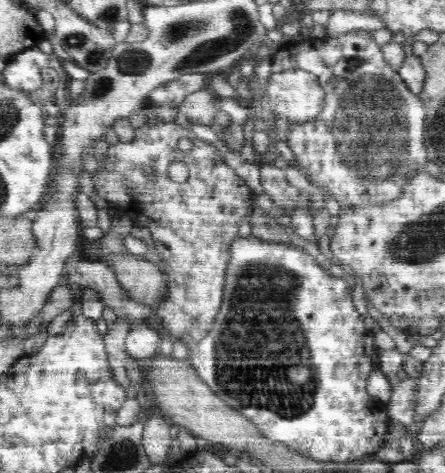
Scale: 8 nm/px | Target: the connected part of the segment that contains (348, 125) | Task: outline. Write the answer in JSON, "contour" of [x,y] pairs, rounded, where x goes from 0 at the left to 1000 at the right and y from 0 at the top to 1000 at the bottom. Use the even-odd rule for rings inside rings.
{"contour":[[[816,63],[782,66],[760,78],[728,78],[728,82],[712,82],[710,78],[692,76],[679,82],[679,87],[647,87],[631,89],[625,108],[607,121],[611,129],[611,154],[631,154],[645,148],[679,146],[703,156],[724,182],[730,195],[730,222],[724,230],[724,239],[715,247],[685,256],[683,260],[649,258],[647,281],[636,288],[647,311],[661,323],[665,334],[665,349],[674,357],[688,362],[690,381],[697,383],[706,393],[717,395],[724,404],[742,408],[746,421],[755,421],[764,429],[766,438],[800,438],[800,433],[849,433],[849,429],[872,429],[872,425],[885,425],[903,412],[908,404],[908,391],[912,383],[930,370],[930,362],[948,362],[957,357],[957,315],[948,307],[948,290],[953,290],[953,273],[957,273],[957,230],[953,228],[948,209],[935,197],[921,192],[921,186],[908,178],[903,163],[890,146],[876,144],[876,137],[863,127],[856,99],[849,91],[843,91],[829,80],[829,70]],[[778,125],[787,142],[787,154],[773,163],[773,167],[757,167],[751,159],[751,137],[760,135],[760,129]]]}

